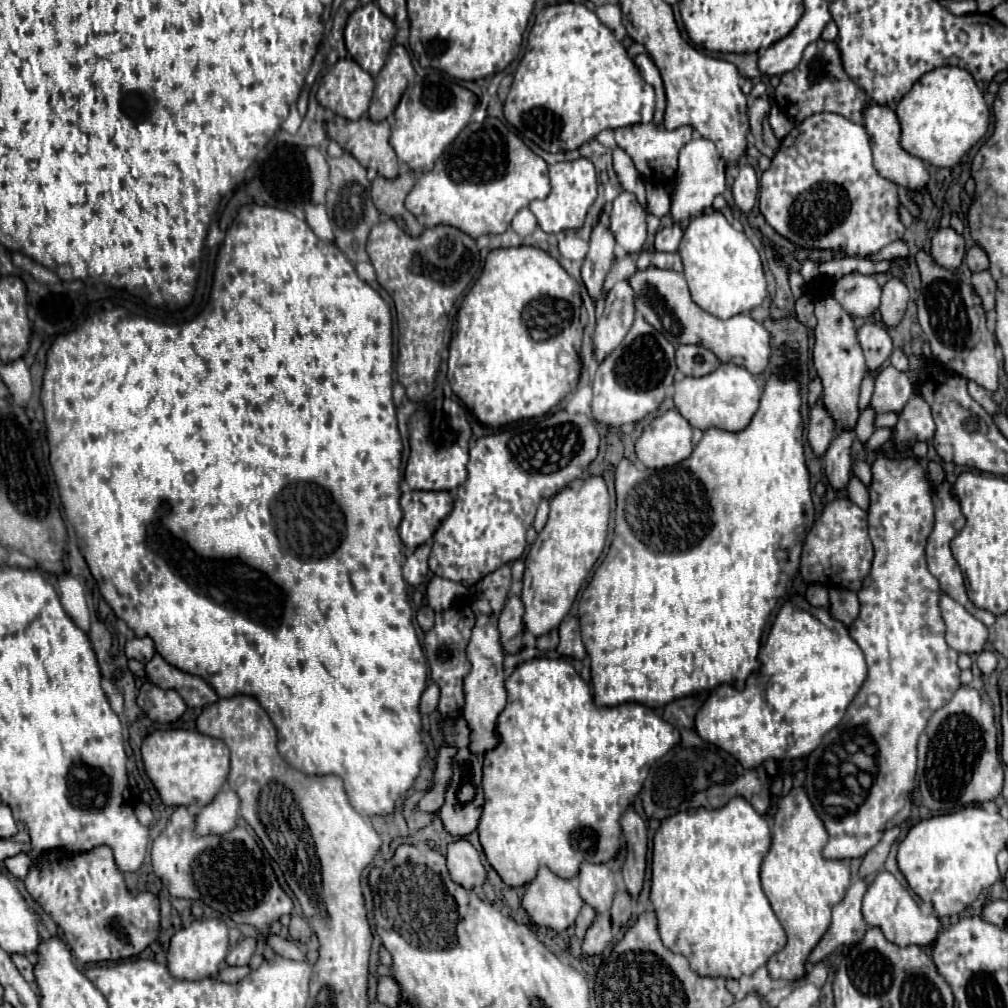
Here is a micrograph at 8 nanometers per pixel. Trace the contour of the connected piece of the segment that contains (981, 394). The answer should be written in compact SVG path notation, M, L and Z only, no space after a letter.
M969 380L969 382L967 382L967 388L969 388L969 394L973 396L973 400L977 400L977 402L979 402L979 404L981 404L981 406L991 414L991 416L999 410L997 404L995 404L993 398L991 398L991 392L987 392L985 388L981 388L977 382Z

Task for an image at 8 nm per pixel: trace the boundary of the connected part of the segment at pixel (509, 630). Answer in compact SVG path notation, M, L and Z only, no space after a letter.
M509 596L501 616L499 616L501 646L507 654L517 654L521 650L523 638L523 604L519 596Z

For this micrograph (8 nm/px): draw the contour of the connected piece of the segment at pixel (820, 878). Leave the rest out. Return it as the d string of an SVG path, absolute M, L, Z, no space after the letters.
M793 788L785 798L781 798L781 802L777 806L777 814L773 818L773 844L771 844L769 854L763 860L763 866L761 866L763 892L769 898L769 904L775 912L775 916L779 918L781 926L787 932L787 946L767 962L767 970L769 970L771 980L793 982L793 980L799 980L807 974L807 958L813 952L813 948L819 944L823 934L827 932L827 928L831 924L833 906L843 900L843 896L851 884L849 866L845 862L823 858L821 852L823 852L825 844L827 844L827 830L825 830L823 822L819 820L819 816L815 814L805 790Z

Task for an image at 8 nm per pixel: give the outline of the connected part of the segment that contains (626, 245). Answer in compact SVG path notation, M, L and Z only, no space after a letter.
M621 192L611 208L611 232L617 244L627 254L639 254L643 250L647 228L645 210L633 192Z

